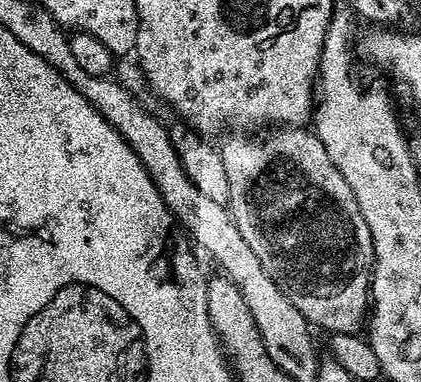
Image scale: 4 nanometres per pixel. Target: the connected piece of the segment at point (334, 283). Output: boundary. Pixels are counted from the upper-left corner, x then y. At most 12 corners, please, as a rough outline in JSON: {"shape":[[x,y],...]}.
{"shape":[[305,127],[219,147],[228,209],[325,333],[371,311],[373,242]]}

